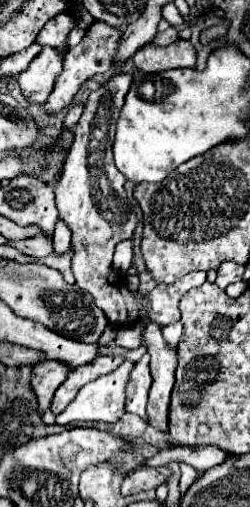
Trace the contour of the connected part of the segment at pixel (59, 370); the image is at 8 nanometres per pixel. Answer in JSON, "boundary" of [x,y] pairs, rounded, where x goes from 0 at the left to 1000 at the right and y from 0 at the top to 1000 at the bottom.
{"boundary":[[[172,712],[172,716],[148,716],[132,724],[132,736],[124,736],[124,767],[156,791],[156,815],[172,819],[196,799],[204,799],[204,787],[228,771],[228,763],[268,748],[268,720],[244,720],[228,712]]]}

